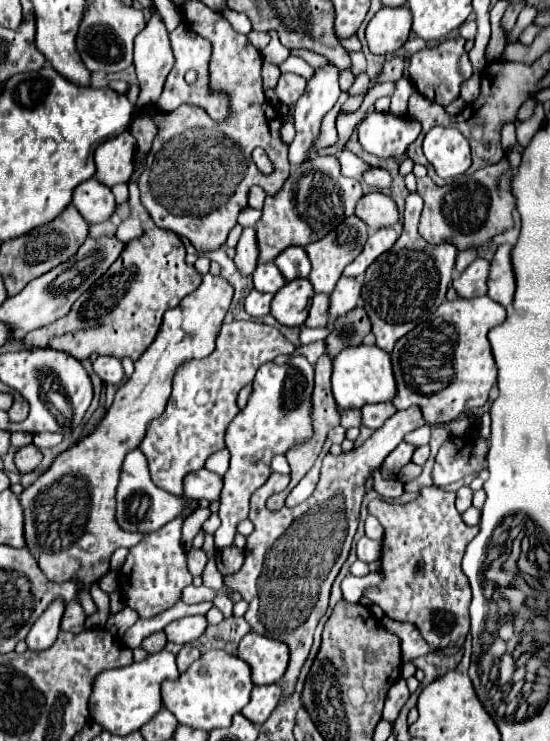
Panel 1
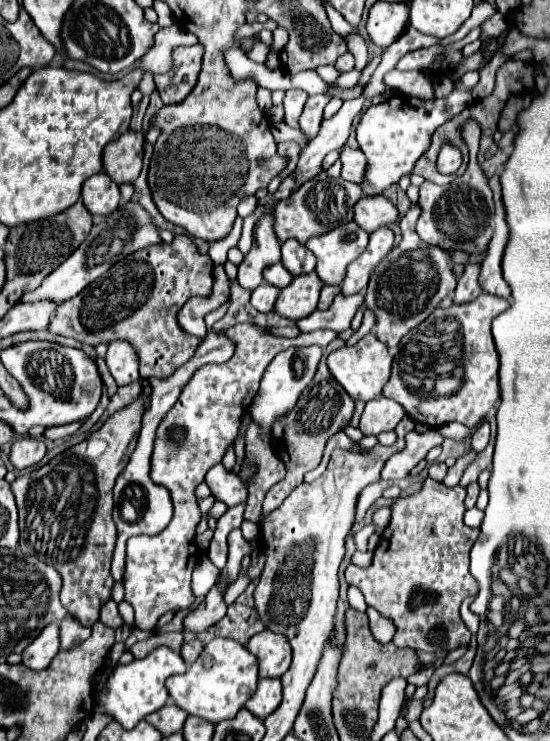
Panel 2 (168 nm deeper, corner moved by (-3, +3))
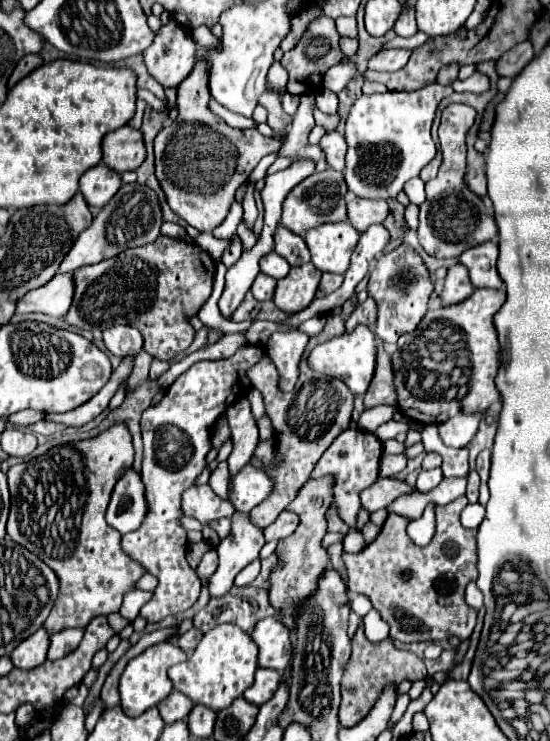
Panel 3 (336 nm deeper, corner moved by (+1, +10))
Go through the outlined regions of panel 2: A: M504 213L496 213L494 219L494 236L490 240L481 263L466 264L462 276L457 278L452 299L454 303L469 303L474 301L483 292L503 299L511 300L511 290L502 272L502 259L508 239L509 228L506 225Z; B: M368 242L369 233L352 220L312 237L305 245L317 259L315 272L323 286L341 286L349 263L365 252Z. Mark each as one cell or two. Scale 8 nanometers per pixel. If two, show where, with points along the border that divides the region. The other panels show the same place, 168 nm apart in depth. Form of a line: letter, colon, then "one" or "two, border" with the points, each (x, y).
A: two, border (481, 263), (478, 283), (483, 291)
B: one

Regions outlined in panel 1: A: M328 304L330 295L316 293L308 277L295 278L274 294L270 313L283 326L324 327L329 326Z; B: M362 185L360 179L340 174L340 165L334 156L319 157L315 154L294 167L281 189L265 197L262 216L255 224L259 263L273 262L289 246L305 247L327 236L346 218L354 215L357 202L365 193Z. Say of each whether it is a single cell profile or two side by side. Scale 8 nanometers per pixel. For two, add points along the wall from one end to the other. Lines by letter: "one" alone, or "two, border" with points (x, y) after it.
A: two, border (315, 292), (312, 296), (304, 324)
B: one

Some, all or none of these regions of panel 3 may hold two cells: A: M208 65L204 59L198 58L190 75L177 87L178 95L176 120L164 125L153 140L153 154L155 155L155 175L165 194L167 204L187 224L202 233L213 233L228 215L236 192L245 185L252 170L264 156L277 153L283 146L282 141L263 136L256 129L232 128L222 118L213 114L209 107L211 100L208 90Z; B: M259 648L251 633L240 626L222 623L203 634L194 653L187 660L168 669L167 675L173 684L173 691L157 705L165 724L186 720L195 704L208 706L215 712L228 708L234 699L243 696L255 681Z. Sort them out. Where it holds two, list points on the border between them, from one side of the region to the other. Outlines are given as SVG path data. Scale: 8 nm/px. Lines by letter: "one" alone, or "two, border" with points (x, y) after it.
A: one
B: two, border (173, 689), (181, 691), (194, 704)

